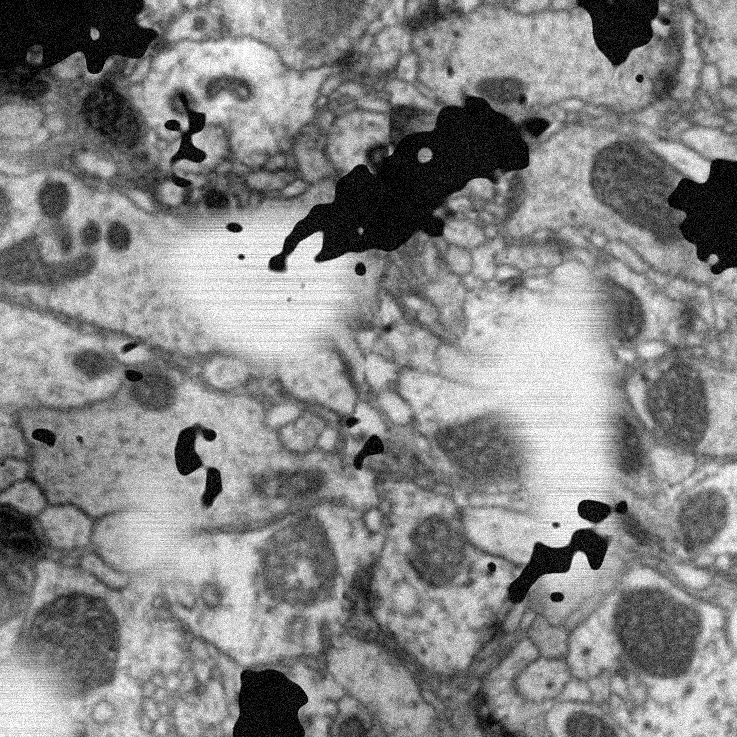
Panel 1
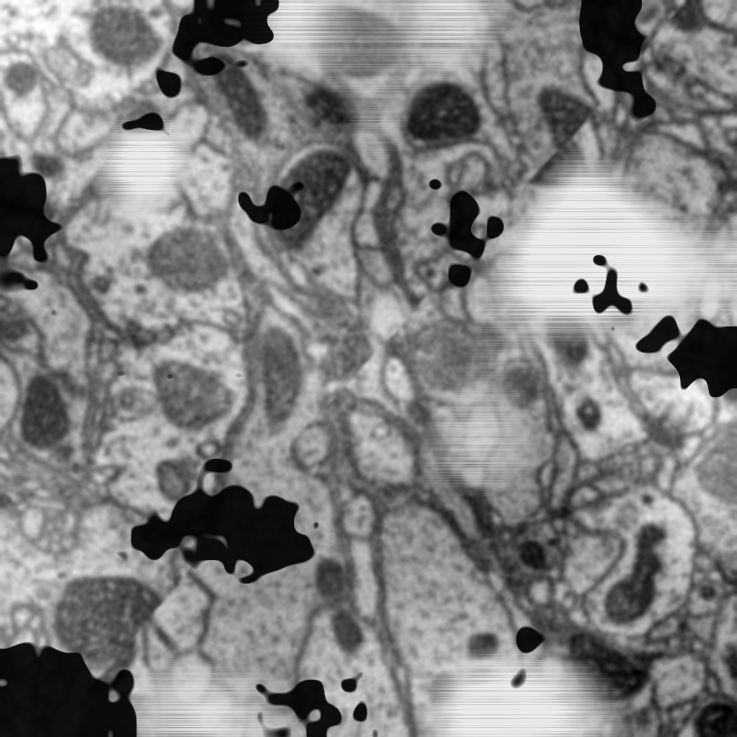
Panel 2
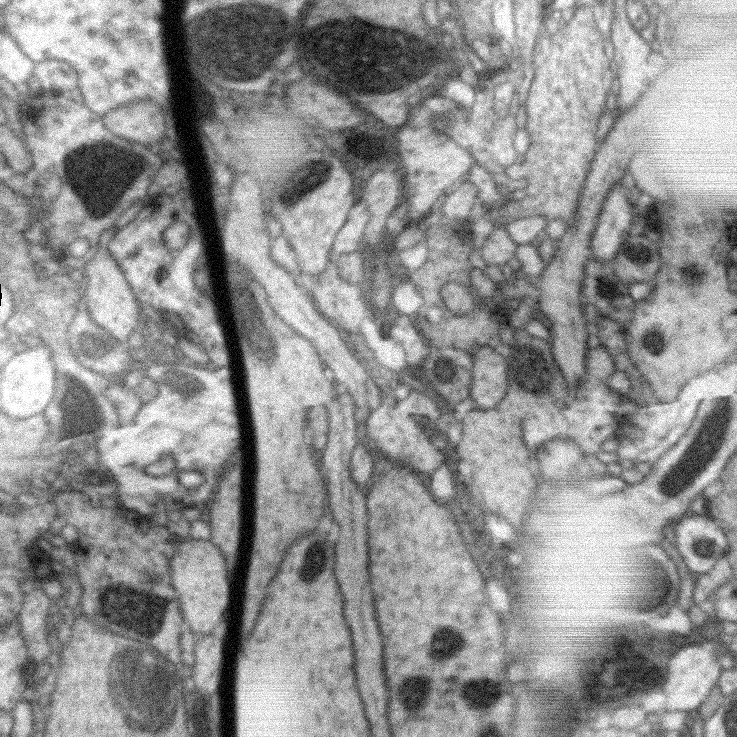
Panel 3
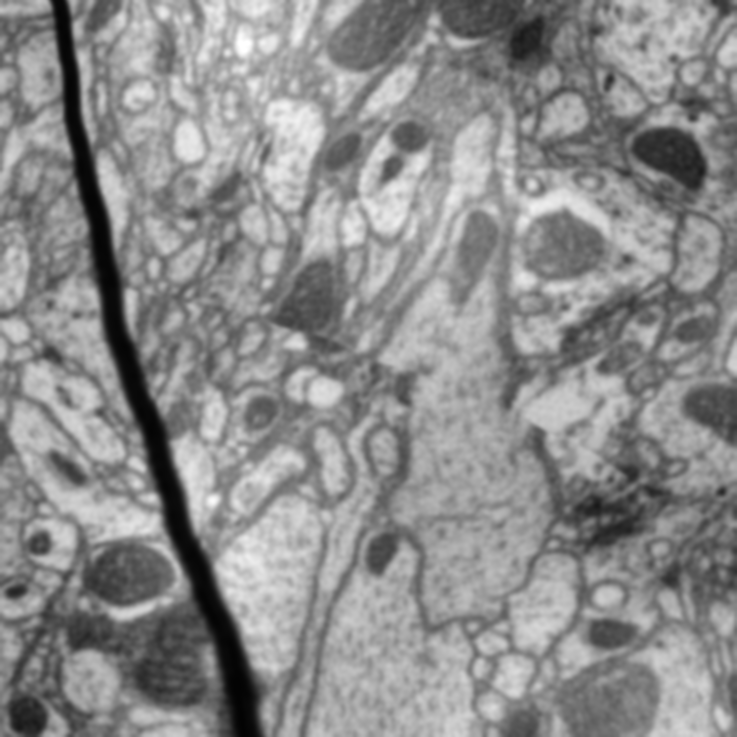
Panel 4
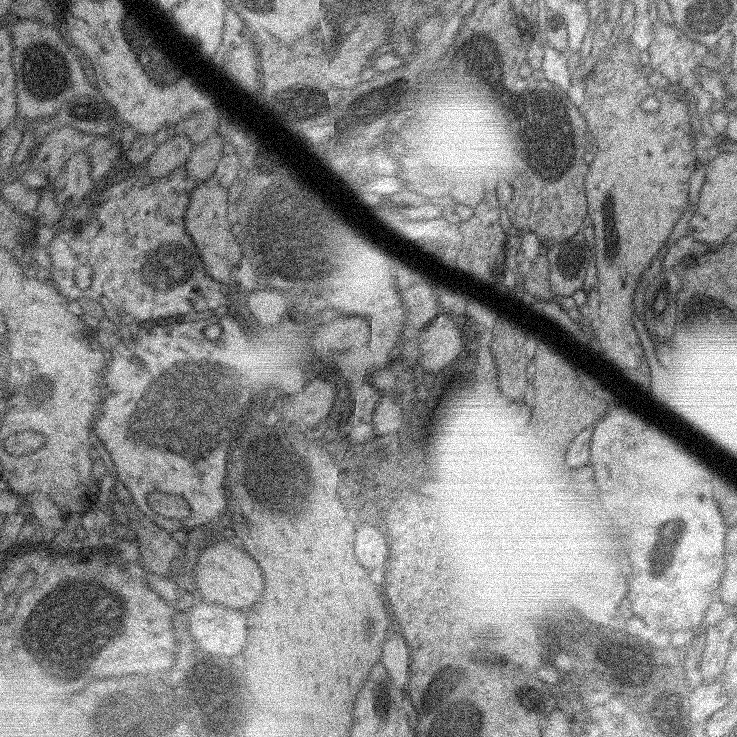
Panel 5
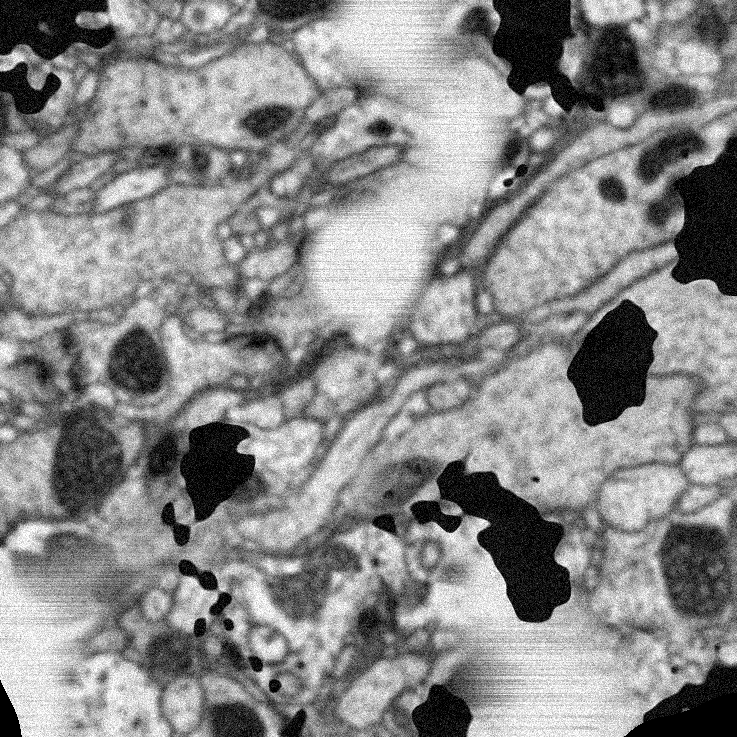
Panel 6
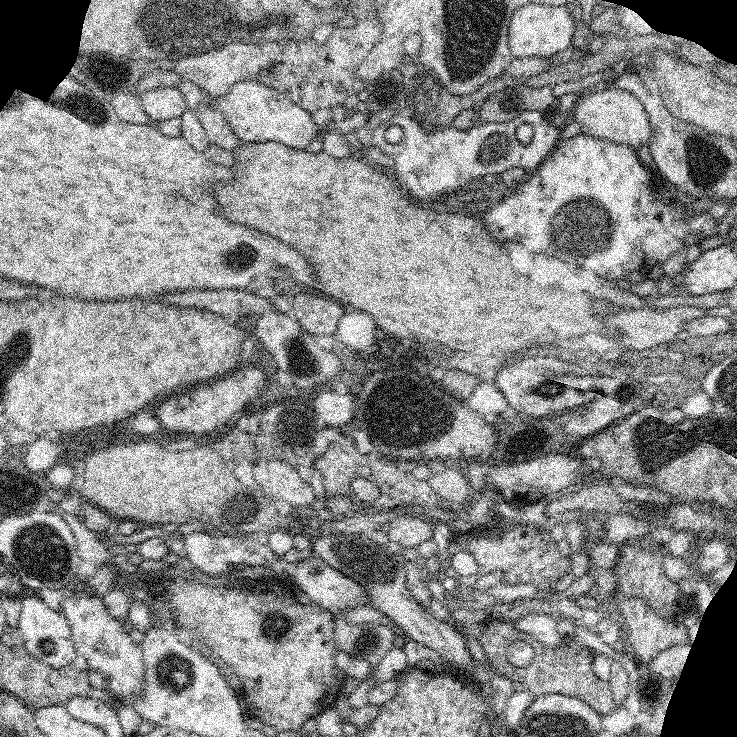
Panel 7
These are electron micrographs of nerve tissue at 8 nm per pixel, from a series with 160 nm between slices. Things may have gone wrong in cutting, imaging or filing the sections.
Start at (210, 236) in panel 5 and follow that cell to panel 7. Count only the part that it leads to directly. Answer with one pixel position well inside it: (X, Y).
(718, 269)

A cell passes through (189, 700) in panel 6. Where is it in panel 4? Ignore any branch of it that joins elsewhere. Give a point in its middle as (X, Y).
(620, 98)

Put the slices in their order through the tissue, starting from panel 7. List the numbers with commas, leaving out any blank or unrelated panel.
7, 4, 3, 6, 2, 1, 5

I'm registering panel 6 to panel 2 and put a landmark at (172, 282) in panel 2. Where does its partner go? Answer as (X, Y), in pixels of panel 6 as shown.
(329, 585)

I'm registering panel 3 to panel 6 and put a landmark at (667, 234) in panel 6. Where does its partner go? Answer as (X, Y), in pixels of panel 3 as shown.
(384, 688)

